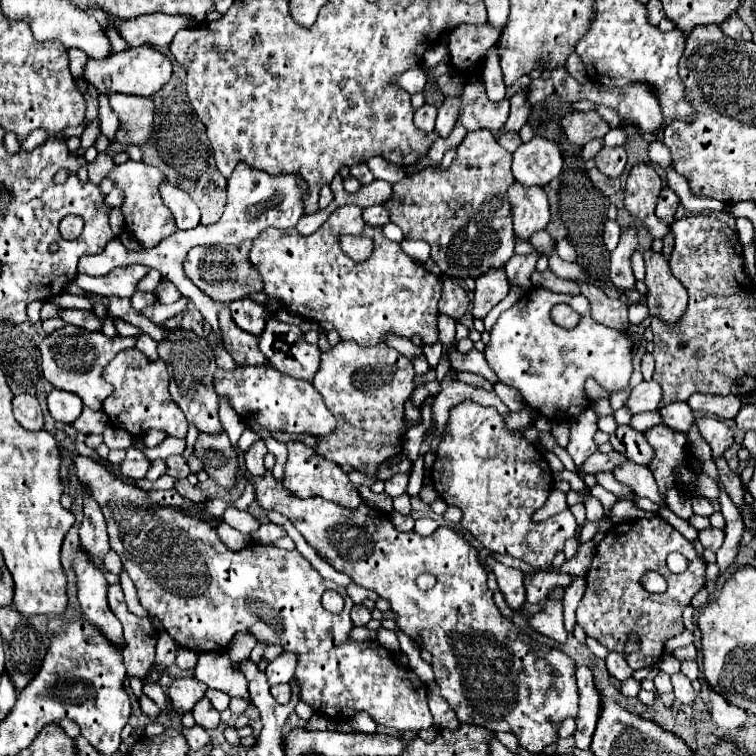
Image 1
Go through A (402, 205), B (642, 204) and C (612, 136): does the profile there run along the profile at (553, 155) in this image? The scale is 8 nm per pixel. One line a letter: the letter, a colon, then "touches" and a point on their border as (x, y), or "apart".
A: touches (511, 169)
B: apart
C: apart

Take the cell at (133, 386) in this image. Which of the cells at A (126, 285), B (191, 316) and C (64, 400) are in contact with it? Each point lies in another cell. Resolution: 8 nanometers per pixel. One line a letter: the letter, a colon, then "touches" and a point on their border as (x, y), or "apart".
A: apart
B: apart
C: apart

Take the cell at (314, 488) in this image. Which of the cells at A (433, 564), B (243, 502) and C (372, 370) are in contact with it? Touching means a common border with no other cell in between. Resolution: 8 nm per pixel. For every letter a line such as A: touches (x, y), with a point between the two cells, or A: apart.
A: touches (318, 496)
B: apart
C: touches (329, 459)

